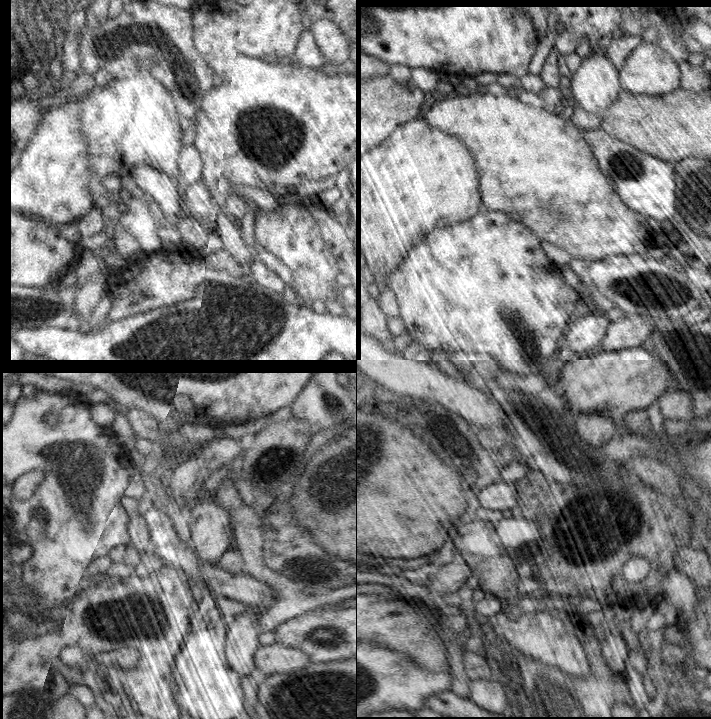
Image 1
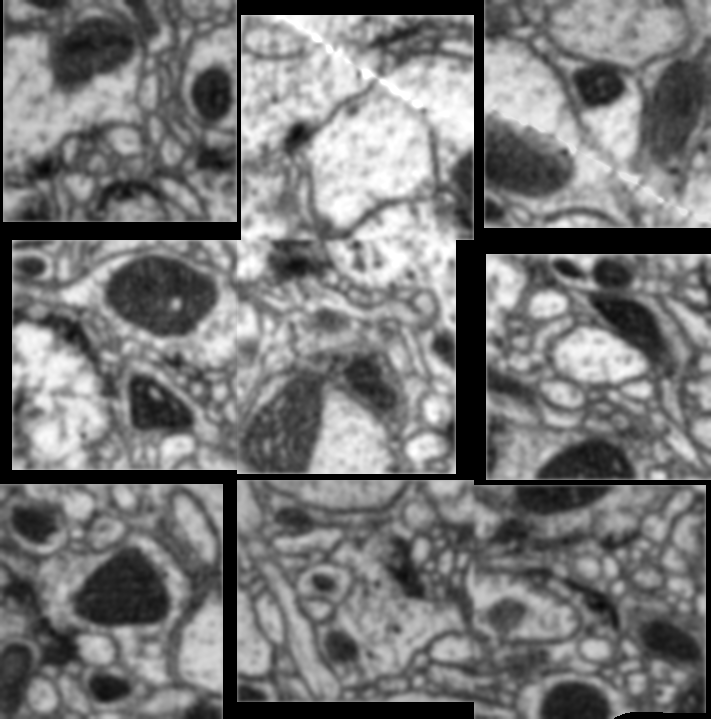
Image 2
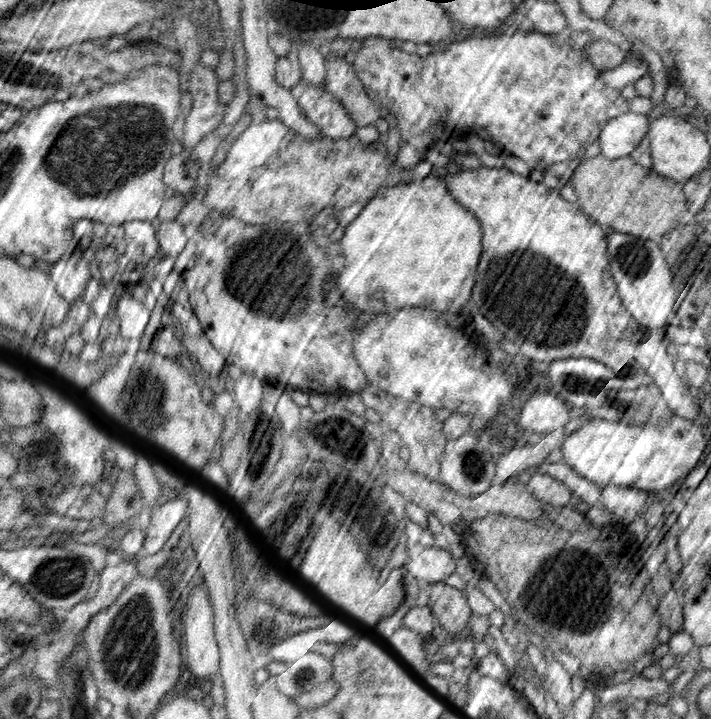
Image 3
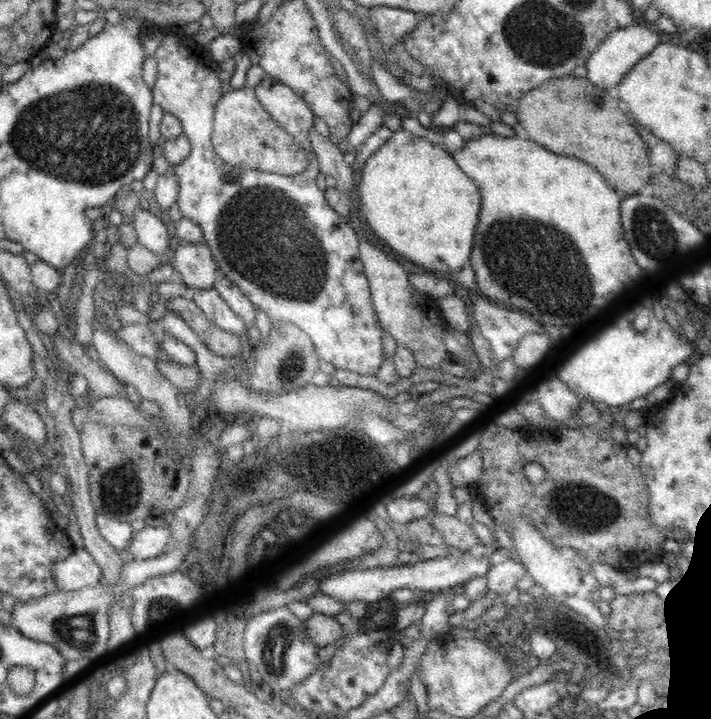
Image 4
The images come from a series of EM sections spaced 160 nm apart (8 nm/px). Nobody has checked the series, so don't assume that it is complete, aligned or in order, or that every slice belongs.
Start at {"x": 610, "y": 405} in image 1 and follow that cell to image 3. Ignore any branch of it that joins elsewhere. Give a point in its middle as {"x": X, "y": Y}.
{"x": 656, "y": 457}

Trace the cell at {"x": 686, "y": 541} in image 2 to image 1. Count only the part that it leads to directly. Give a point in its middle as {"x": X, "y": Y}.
{"x": 695, "y": 564}

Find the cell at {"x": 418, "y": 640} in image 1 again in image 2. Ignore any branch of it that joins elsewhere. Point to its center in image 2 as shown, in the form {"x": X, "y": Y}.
{"x": 330, "y": 582}

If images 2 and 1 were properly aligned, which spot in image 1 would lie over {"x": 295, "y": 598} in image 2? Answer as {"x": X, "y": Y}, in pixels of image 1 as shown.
{"x": 274, "y": 649}

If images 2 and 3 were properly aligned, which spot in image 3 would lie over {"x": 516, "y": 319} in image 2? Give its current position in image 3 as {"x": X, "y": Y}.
{"x": 502, "y": 435}

